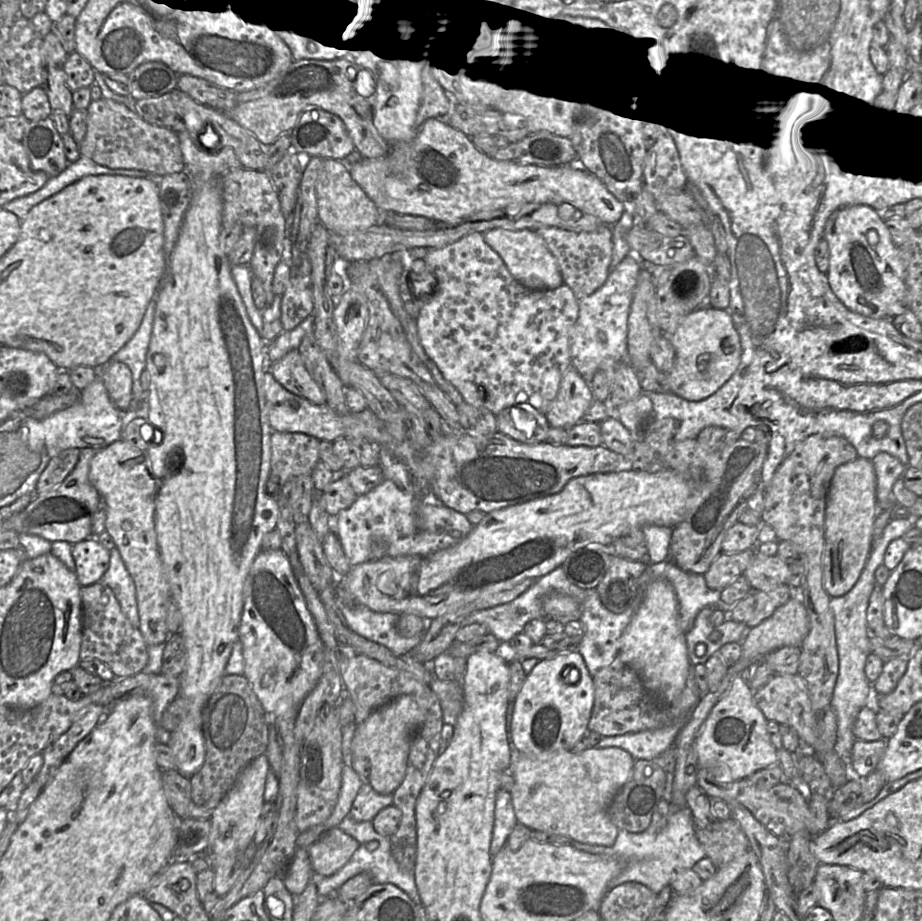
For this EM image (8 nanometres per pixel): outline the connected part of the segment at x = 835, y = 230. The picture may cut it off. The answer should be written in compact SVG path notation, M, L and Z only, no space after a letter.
M851 203L836 209L826 221L824 237L829 247L828 282L849 310L871 318L889 319L905 311L904 260L876 207Z

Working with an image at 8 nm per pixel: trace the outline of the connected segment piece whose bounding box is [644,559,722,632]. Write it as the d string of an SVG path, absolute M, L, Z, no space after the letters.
M671 559L650 565L645 574L644 591L647 585L656 578L663 578L672 585L678 600L679 626L684 632L692 629L695 619L702 609L722 603L721 591L709 588L704 575L683 571Z

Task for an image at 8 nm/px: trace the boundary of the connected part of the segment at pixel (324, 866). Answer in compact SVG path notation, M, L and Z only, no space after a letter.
M338 827L329 829L307 848L313 871L321 876L335 874L349 861L358 845Z

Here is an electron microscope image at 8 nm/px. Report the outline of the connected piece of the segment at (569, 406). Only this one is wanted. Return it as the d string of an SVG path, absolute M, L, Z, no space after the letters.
M573 365L562 377L558 393L546 413L550 427L570 429L579 422L594 401L590 384Z

